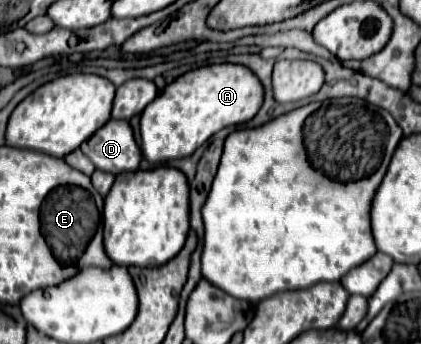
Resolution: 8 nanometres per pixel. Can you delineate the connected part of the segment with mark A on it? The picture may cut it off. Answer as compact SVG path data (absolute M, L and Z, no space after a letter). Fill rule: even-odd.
M214 64L186 72L168 84L142 112L140 136L144 160L150 164L164 164L168 160L192 156L194 150L218 130L252 120L260 110L262 100L262 84L246 66Z

